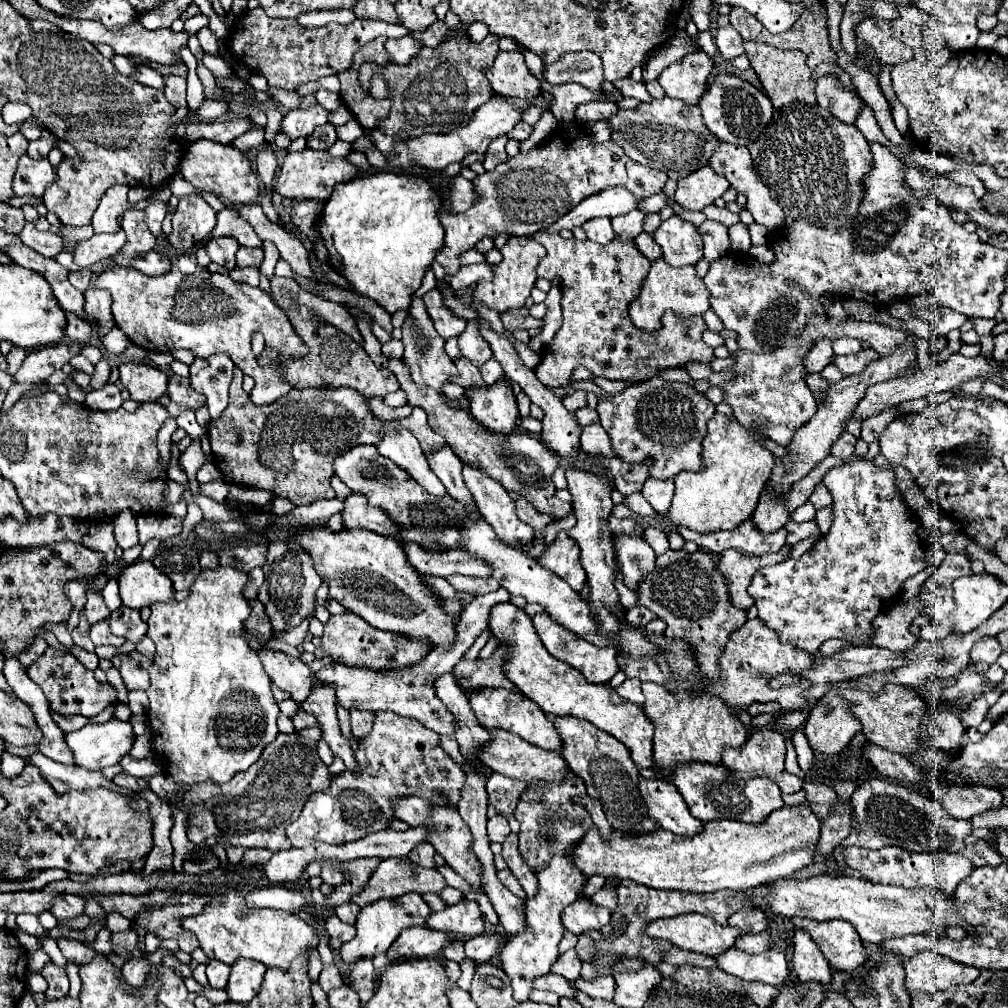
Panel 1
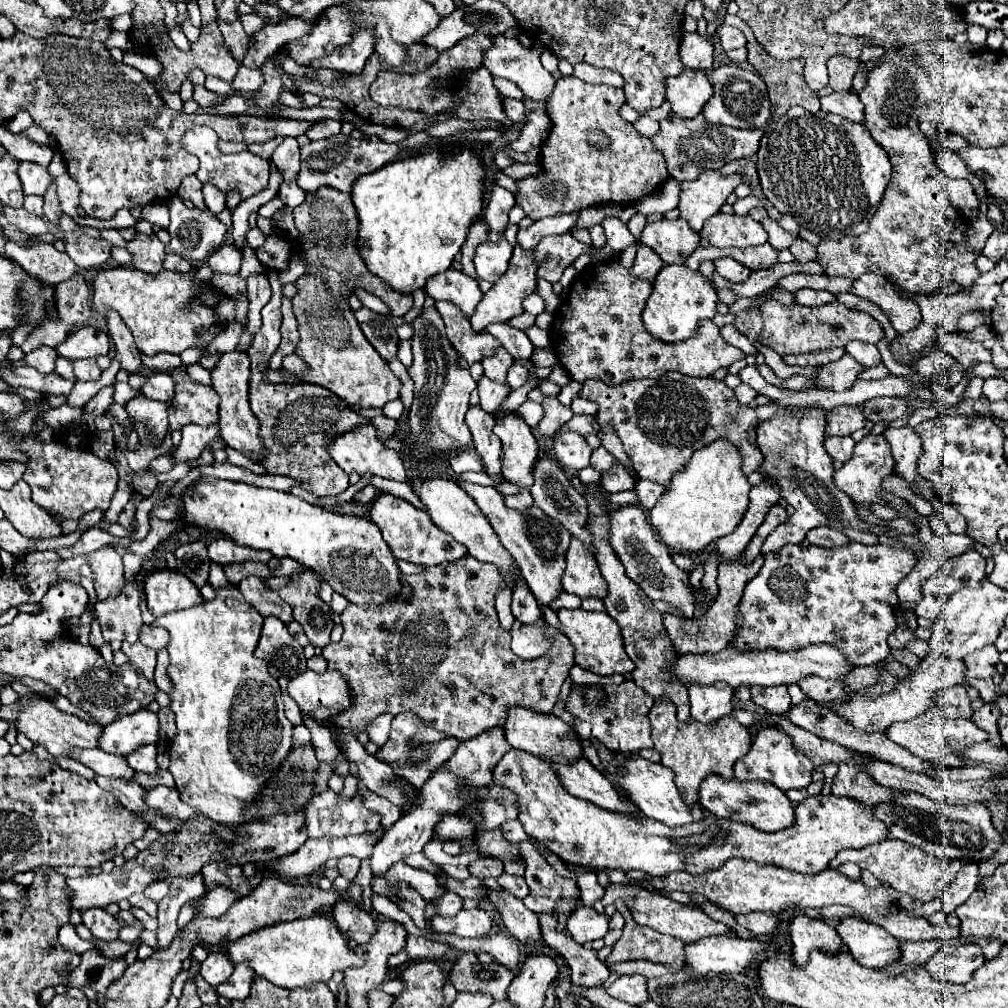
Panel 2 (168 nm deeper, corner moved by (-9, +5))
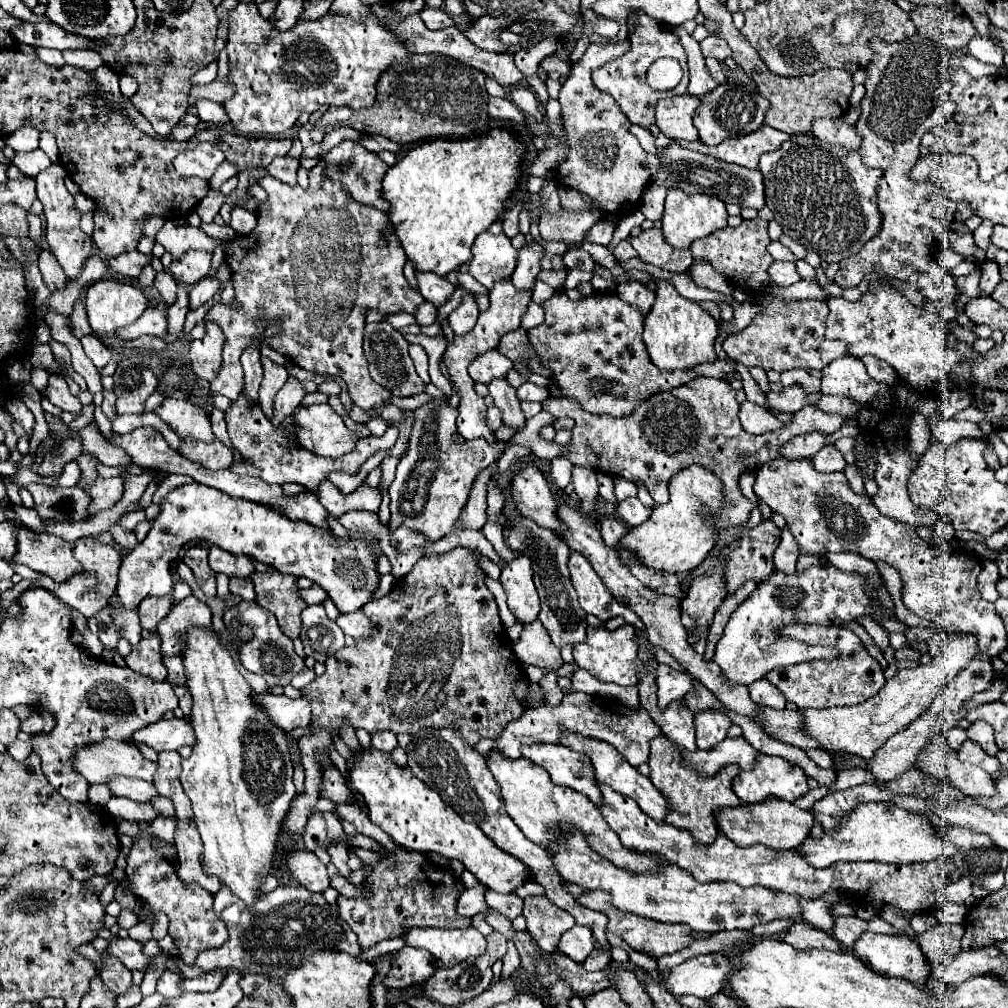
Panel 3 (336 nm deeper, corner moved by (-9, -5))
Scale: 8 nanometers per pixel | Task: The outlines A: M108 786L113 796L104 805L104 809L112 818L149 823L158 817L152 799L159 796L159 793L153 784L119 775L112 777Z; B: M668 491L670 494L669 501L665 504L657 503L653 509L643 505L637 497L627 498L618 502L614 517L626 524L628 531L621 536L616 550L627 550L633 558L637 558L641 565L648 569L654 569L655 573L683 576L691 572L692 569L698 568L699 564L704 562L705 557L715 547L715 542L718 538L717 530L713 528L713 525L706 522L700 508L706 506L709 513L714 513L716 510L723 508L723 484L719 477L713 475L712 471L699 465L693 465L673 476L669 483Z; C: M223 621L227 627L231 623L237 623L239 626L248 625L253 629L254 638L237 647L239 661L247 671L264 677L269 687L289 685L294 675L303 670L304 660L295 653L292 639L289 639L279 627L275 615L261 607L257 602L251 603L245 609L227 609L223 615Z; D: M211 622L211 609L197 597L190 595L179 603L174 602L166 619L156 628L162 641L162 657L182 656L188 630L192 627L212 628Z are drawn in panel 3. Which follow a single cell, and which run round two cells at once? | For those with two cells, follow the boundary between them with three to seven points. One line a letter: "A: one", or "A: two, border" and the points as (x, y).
A: two, border (113, 796), (123, 796), (138, 802), (151, 802)
B: two, border (652, 509), (643, 522), (628, 528)
C: one
D: one

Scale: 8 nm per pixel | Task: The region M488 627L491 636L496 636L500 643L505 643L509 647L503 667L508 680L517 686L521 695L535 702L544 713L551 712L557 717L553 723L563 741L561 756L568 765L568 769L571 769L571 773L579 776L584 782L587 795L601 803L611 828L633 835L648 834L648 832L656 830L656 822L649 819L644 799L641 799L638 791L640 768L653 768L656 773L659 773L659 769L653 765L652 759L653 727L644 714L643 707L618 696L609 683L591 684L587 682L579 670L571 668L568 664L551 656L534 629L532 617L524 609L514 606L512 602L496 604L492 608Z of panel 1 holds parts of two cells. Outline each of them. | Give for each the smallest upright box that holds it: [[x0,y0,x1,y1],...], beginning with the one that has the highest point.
[[488,602,659,773],[553,716,656,835]]

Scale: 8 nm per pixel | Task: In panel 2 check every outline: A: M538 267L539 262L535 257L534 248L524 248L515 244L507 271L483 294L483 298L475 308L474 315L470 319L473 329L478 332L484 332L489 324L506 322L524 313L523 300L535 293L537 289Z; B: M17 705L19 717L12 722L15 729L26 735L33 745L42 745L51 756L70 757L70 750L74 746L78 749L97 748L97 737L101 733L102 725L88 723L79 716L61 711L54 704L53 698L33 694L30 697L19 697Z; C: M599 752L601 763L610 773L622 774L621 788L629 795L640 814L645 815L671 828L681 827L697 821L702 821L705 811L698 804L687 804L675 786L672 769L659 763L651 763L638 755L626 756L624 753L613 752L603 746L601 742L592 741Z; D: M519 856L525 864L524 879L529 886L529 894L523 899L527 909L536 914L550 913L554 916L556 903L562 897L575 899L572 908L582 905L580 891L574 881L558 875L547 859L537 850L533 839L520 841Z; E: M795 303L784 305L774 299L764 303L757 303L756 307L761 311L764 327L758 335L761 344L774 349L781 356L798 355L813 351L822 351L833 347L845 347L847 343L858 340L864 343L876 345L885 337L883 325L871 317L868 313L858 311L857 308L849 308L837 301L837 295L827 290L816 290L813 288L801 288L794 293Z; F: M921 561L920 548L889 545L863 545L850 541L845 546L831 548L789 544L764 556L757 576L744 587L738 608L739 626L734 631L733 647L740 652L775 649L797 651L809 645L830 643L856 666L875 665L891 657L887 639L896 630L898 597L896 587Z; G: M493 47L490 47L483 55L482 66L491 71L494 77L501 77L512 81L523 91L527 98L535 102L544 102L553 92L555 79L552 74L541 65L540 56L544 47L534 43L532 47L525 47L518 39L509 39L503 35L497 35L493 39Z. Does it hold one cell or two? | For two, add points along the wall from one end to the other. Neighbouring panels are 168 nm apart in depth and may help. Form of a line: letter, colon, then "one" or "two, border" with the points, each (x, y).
A: one
B: one
C: one
D: one
E: two, border (836, 301), (832, 300), (819, 305), (806, 305), (795, 302)
F: one
G: one

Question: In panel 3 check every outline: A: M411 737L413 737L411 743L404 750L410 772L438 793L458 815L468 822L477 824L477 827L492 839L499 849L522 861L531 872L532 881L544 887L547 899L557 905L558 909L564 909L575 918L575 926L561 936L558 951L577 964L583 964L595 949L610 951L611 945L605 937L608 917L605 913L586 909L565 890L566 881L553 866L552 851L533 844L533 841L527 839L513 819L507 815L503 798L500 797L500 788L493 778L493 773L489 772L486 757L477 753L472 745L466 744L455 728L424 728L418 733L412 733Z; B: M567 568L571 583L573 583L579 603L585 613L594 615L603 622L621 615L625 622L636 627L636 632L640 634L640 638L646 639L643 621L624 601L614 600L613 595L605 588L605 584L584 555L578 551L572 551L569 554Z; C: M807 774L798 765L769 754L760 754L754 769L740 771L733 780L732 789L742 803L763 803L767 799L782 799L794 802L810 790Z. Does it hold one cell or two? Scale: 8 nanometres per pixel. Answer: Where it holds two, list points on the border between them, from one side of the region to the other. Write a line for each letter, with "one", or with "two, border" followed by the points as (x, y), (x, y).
A: two, border (575, 924), (586, 925), (591, 930), (595, 948)
B: one
C: one

